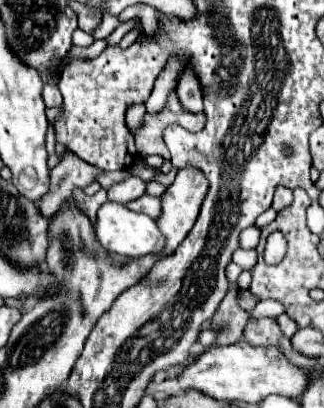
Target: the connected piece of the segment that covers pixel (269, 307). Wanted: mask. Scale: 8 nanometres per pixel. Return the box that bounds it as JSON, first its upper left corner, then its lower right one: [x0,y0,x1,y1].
[249,299,283,319]

